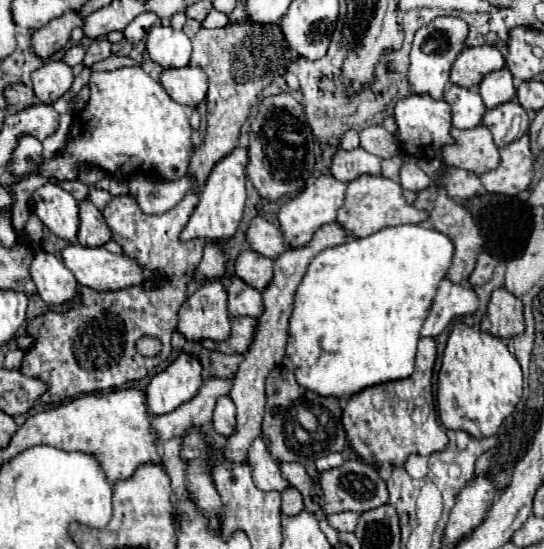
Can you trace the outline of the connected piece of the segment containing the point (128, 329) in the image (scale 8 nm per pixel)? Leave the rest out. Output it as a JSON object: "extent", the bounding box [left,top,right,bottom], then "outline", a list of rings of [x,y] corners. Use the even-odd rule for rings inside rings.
{"extent":[20,188,206,404],"outline":[[[192,188],[186,192],[186,196],[168,212],[164,214],[144,214],[138,206],[138,202],[132,196],[116,196],[112,202],[104,208],[104,218],[112,230],[112,240],[116,240],[120,246],[124,246],[124,254],[138,260],[142,266],[166,274],[168,282],[158,284],[156,290],[146,290],[142,286],[134,286],[132,290],[118,290],[118,292],[96,292],[92,288],[80,286],[80,304],[72,306],[68,312],[48,312],[28,324],[28,334],[34,336],[32,348],[26,352],[24,364],[20,368],[22,374],[40,378],[48,384],[48,390],[42,396],[42,402],[46,404],[58,404],[68,398],[74,398],[78,394],[98,392],[106,388],[120,388],[126,382],[144,378],[152,368],[156,368],[160,362],[164,362],[170,356],[170,336],[176,330],[178,324],[178,308],[186,300],[186,286],[194,276],[194,268],[202,260],[202,250],[206,240],[180,240],[180,232],[190,220],[190,214],[194,212],[198,204],[198,188]],[[140,336],[152,336],[162,342],[162,350],[158,356],[142,356],[136,350],[136,340]]]}

